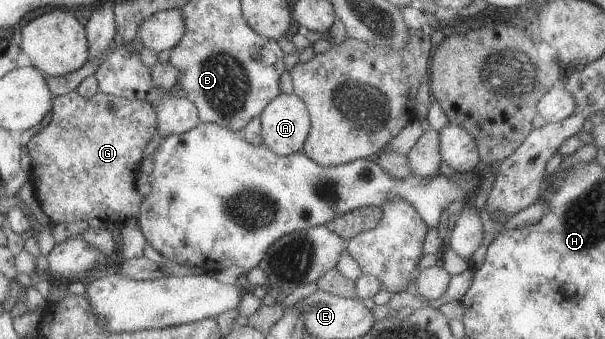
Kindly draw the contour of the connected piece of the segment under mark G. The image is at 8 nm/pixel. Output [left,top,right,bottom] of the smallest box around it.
[24,90,157,227]

